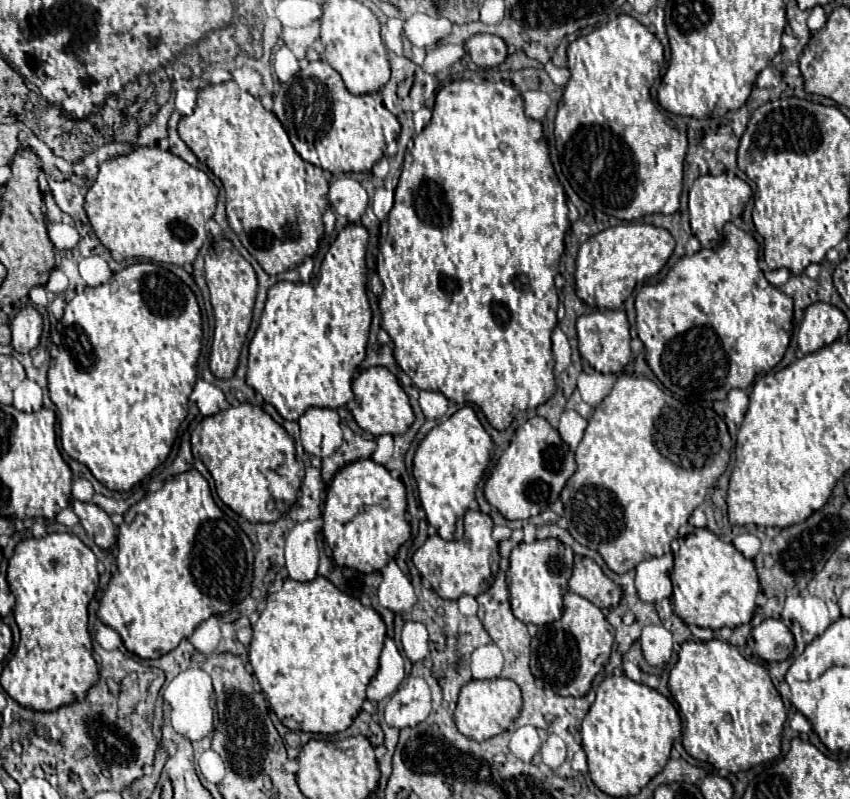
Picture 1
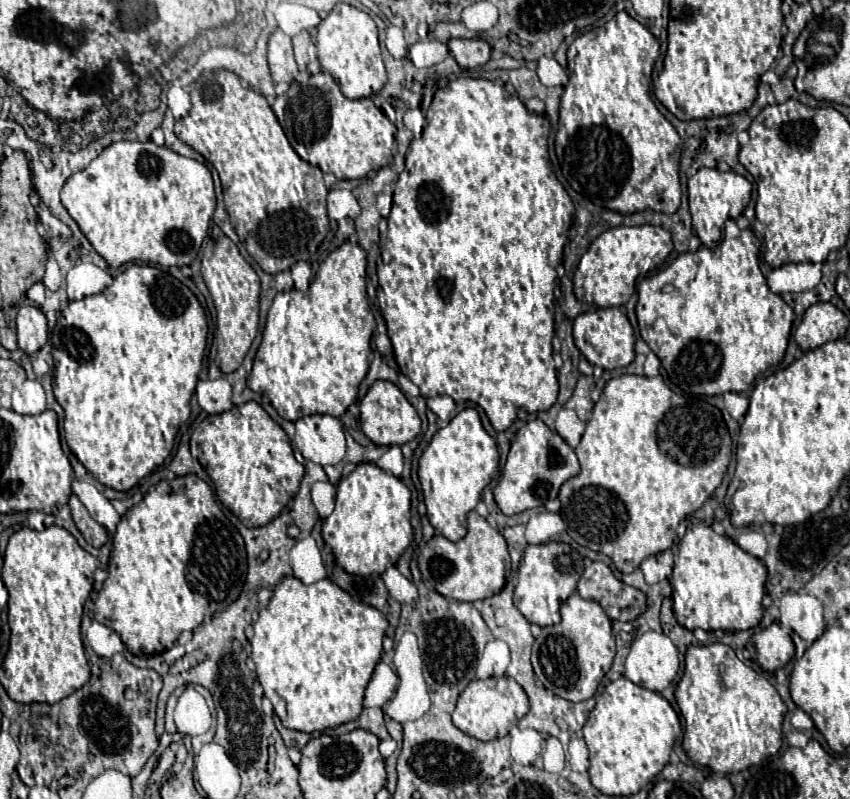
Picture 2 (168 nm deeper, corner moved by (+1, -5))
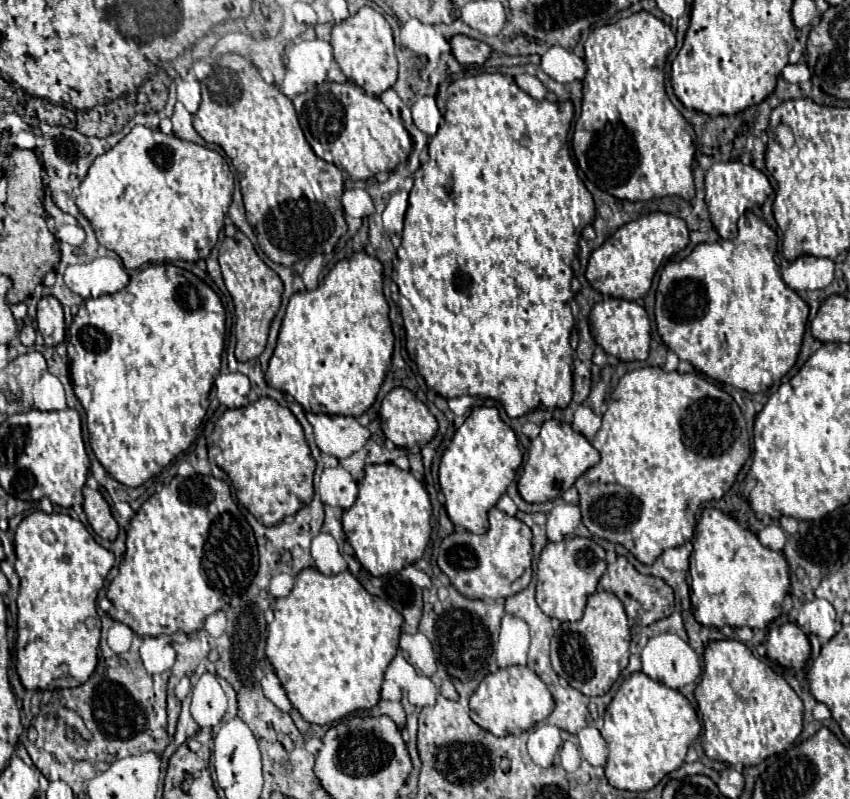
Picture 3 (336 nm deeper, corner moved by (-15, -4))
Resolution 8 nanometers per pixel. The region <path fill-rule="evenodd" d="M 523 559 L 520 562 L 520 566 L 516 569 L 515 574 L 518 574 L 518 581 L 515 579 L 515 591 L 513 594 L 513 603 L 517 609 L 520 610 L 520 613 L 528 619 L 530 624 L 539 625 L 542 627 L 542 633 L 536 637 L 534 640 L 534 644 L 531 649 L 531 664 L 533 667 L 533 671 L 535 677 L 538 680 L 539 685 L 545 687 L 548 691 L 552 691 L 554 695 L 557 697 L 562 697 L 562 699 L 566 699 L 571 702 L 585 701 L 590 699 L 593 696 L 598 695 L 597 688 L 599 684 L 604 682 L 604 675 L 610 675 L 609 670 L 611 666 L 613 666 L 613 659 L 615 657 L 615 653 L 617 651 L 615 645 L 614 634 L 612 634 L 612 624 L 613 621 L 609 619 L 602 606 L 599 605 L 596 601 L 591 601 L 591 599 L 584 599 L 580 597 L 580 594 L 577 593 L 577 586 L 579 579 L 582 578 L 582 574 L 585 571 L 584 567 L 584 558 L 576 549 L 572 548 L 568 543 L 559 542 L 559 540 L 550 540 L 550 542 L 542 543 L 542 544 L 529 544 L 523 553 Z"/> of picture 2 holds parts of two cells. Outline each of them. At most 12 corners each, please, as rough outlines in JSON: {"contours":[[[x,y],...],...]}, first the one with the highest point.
{"contours":[[[568,543],[529,544],[513,603],[530,624],[560,623],[584,558]],[[574,592],[531,649],[539,685],[598,695],[617,651],[613,621]]]}

